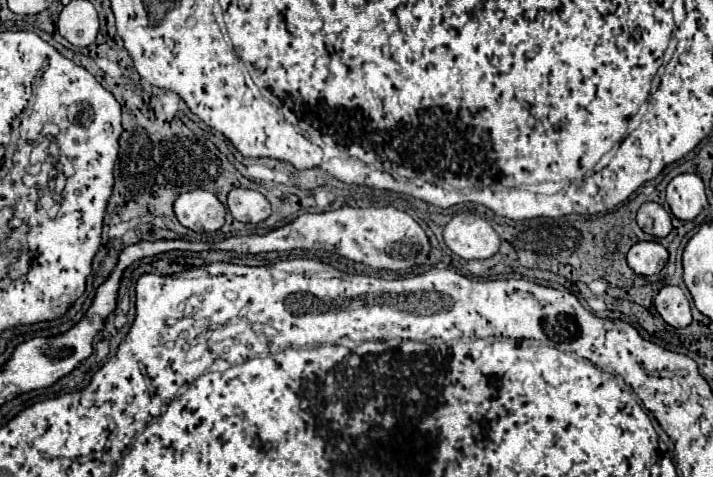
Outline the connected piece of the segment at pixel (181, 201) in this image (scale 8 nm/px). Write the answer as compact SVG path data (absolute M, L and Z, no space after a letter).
M204 189L182 193L174 203L174 211L178 221L192 231L218 231L226 219L224 205Z

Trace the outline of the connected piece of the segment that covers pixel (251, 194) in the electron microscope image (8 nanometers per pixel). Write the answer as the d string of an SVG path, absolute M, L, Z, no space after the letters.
M232 189L228 193L228 209L236 221L242 223L262 223L272 215L268 199L252 189Z

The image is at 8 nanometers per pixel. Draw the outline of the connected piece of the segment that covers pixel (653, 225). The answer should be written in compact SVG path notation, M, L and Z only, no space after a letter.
M644 203L636 215L638 227L654 237L666 237L672 231L668 211L658 203Z

